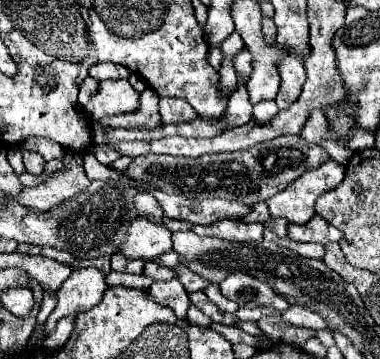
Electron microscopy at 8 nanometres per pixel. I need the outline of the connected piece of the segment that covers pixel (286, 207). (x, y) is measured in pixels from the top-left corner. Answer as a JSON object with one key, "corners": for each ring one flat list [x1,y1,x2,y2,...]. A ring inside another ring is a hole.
{"corners":[[333,159,321,167,303,173,279,195,267,199,271,217,285,217,291,223,307,223,315,215,315,201,325,191,335,189,345,177,345,167]]}

